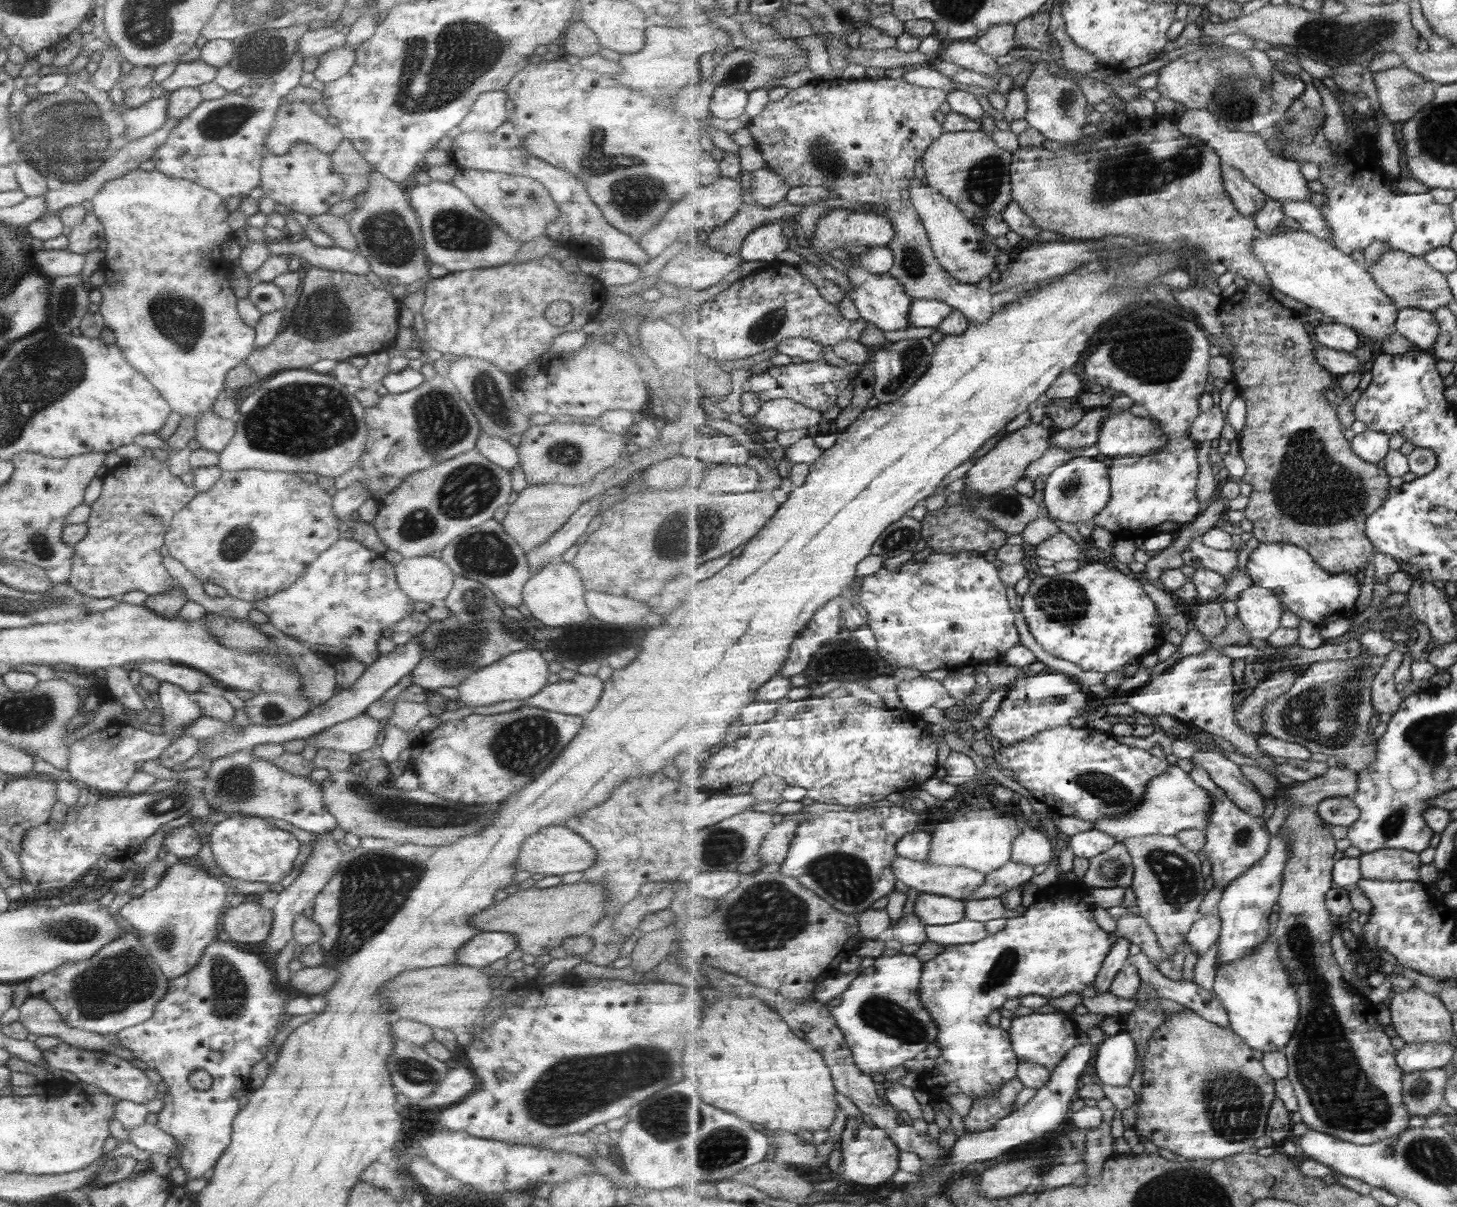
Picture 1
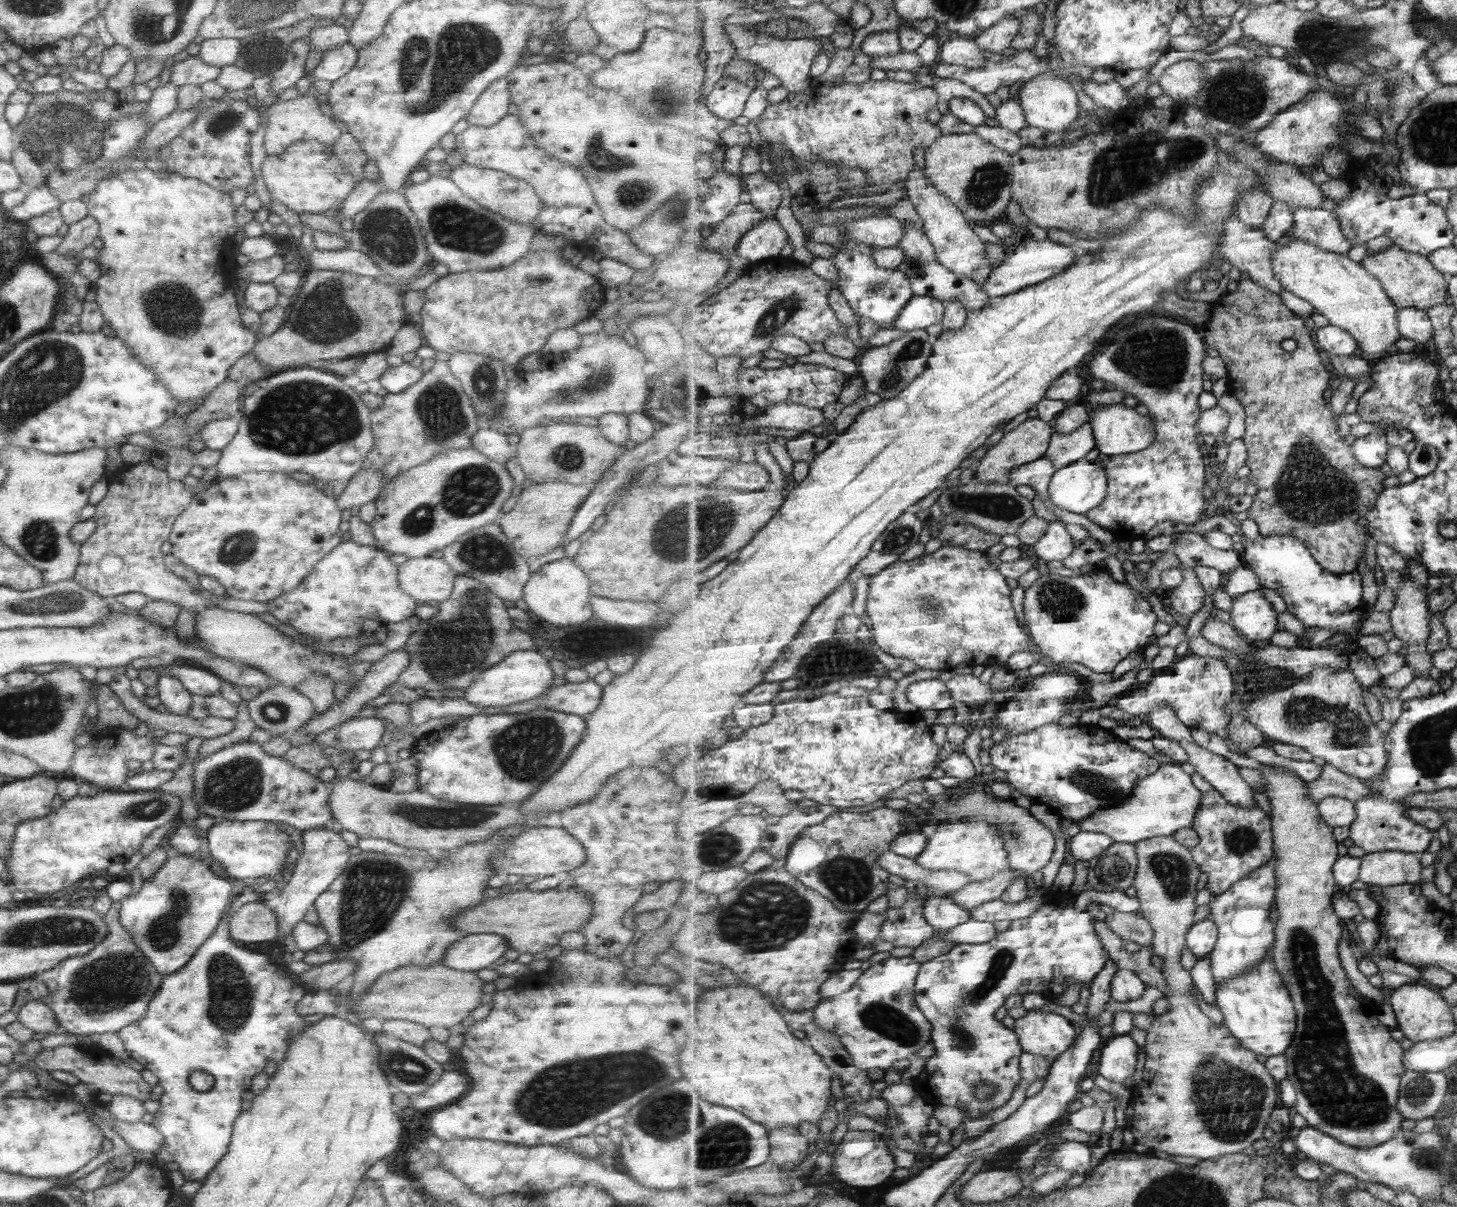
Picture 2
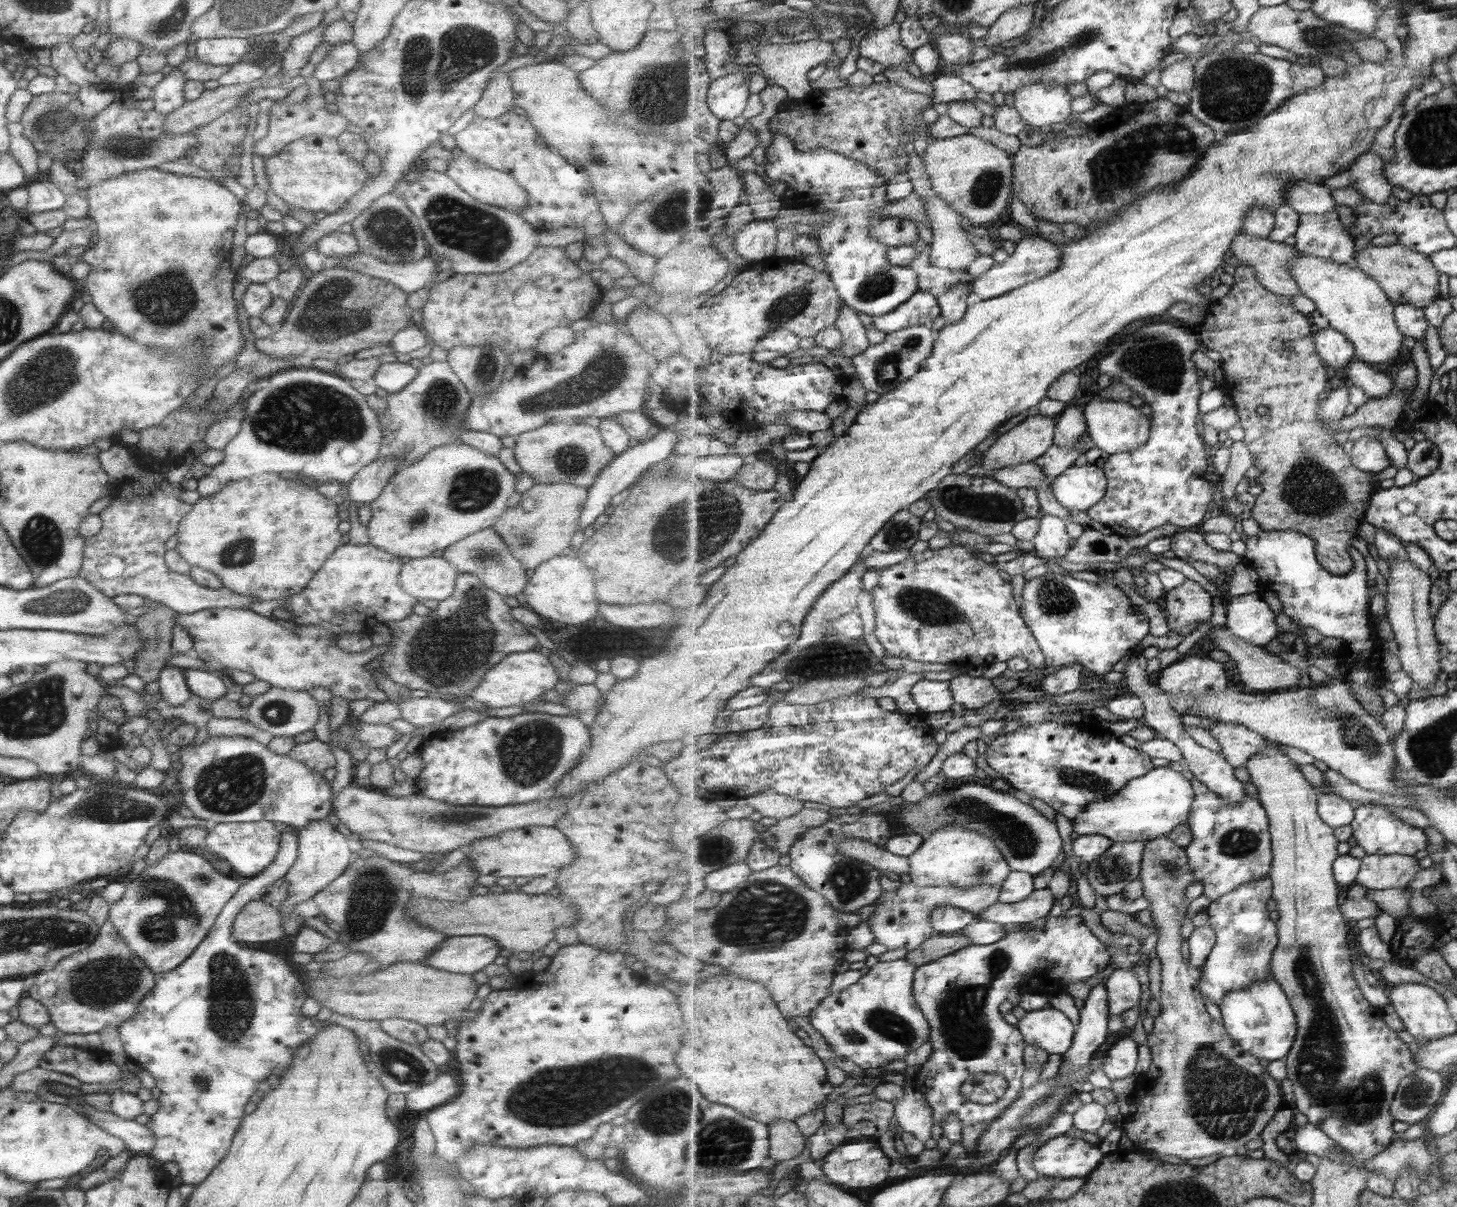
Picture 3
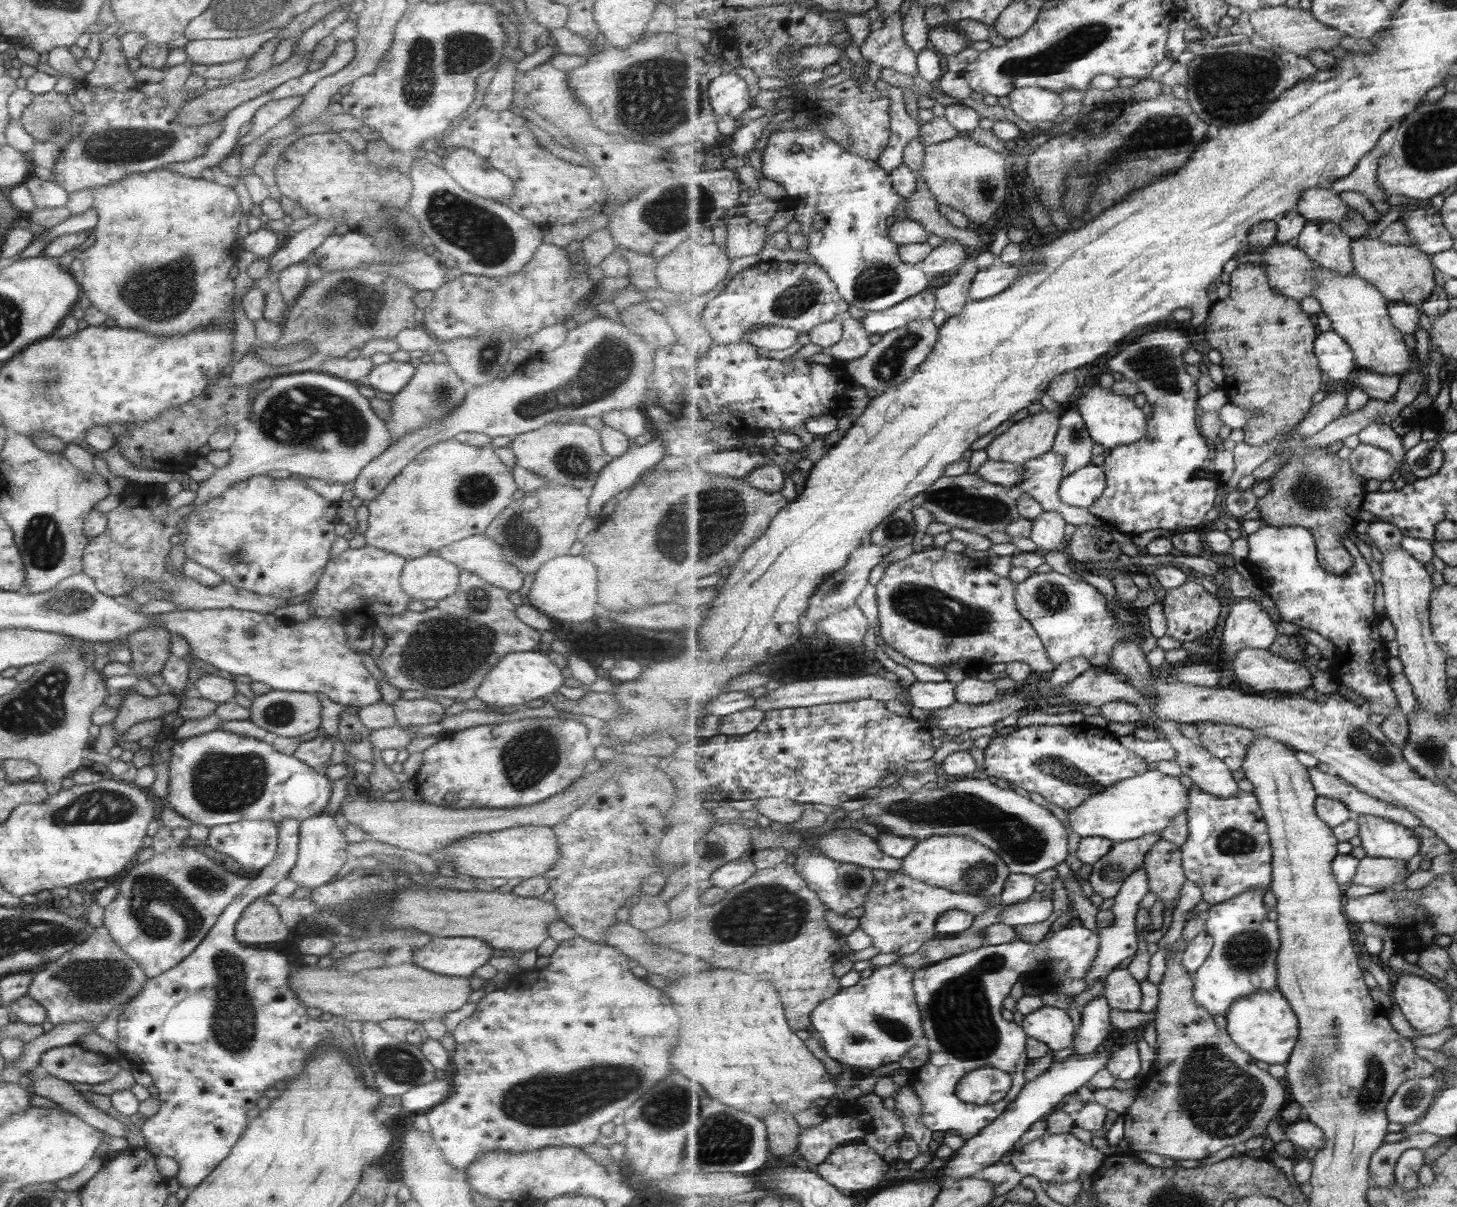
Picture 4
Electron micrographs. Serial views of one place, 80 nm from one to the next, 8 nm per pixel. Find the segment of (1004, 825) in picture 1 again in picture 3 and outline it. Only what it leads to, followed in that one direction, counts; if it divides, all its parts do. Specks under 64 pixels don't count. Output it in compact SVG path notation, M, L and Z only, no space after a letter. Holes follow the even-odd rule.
M943 828L935 831L910 858L908 879L917 886L976 887L982 884L1003 884L1012 872L1003 852L985 833L967 828Z

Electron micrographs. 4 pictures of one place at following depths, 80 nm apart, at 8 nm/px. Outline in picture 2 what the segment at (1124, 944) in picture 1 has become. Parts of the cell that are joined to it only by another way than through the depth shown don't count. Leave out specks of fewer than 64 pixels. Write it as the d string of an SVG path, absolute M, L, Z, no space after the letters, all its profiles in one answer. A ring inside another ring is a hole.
M1109 959L1105 970L1089 984L1091 993L1088 1000L1087 1013L1085 1013L1089 1018L1099 1016L1103 1010L1106 1010L1106 1004L1112 999L1112 981L1118 972L1115 962L1115 959Z

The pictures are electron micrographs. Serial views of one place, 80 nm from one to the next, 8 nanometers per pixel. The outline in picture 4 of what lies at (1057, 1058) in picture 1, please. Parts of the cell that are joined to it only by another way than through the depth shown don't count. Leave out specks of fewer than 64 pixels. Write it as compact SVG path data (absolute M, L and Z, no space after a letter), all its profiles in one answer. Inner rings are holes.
M1045 1005L1041 1010L1025 1015L1021 1025L1029 1036L1044 1042L1052 1051L1069 1048L1076 1039L1077 1026L1069 1012L1061 1008Z

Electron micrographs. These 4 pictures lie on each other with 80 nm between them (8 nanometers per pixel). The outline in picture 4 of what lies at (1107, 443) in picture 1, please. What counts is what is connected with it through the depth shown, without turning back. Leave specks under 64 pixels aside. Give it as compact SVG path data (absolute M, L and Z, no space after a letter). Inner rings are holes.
M1099 385L1090 386L1090 389L1079 395L1077 410L1083 416L1095 443L1102 445L1106 453L1126 444L1137 443L1148 436L1150 416L1141 410L1141 406L1136 404L1134 398L1121 396L1121 394L1115 393L1113 388L1101 388Z

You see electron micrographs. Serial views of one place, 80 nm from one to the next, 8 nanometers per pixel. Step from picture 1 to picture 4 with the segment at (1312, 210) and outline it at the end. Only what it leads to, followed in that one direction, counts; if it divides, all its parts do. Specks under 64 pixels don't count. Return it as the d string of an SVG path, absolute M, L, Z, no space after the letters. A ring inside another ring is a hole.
M1308 220L1297 237L1297 246L1319 265L1352 275L1355 273L1353 239L1343 232L1340 223Z

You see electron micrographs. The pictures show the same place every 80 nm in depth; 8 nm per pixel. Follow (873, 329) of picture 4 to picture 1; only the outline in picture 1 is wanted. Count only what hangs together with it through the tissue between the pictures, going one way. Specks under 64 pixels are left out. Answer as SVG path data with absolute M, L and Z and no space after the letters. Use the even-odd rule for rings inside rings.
M913 298L912 308L910 308L910 326L927 326L931 328L938 327L947 318L955 308L946 302L927 299Z

